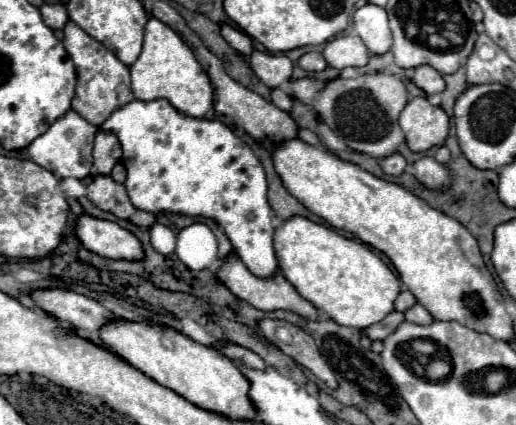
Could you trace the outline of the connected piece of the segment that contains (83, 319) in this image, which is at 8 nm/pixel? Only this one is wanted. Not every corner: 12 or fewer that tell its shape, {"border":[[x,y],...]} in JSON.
{"border":[[68,288],[28,296],[76,332],[96,340],[116,314]]}

